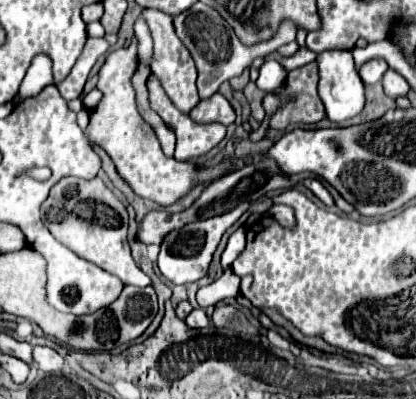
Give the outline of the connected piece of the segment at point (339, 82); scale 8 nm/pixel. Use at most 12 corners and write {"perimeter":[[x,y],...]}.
{"perimeter":[[349,50],[315,58],[331,122],[357,116],[365,88]]}

